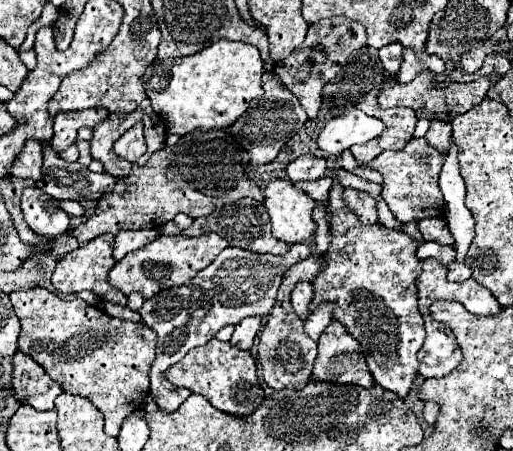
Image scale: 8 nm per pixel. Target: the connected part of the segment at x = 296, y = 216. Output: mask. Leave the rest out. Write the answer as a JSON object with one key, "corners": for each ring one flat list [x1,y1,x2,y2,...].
{"corners":[[270,179,264,189,264,205,270,215,272,233,286,243,302,243,314,235,312,211,316,203,288,179]]}

